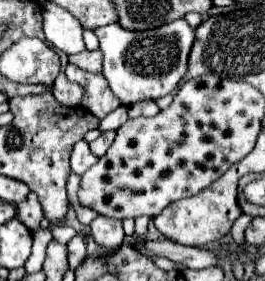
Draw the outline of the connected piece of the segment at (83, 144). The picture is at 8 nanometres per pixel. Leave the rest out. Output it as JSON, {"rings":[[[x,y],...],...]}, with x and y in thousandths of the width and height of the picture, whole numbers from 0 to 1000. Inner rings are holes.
{"rings":[[[302,498],[294,512],[279,512],[272,555],[264,555],[264,591],[272,591],[272,612],[279,619],[317,619],[362,577],[370,577],[370,562],[340,541],[325,498]]]}

